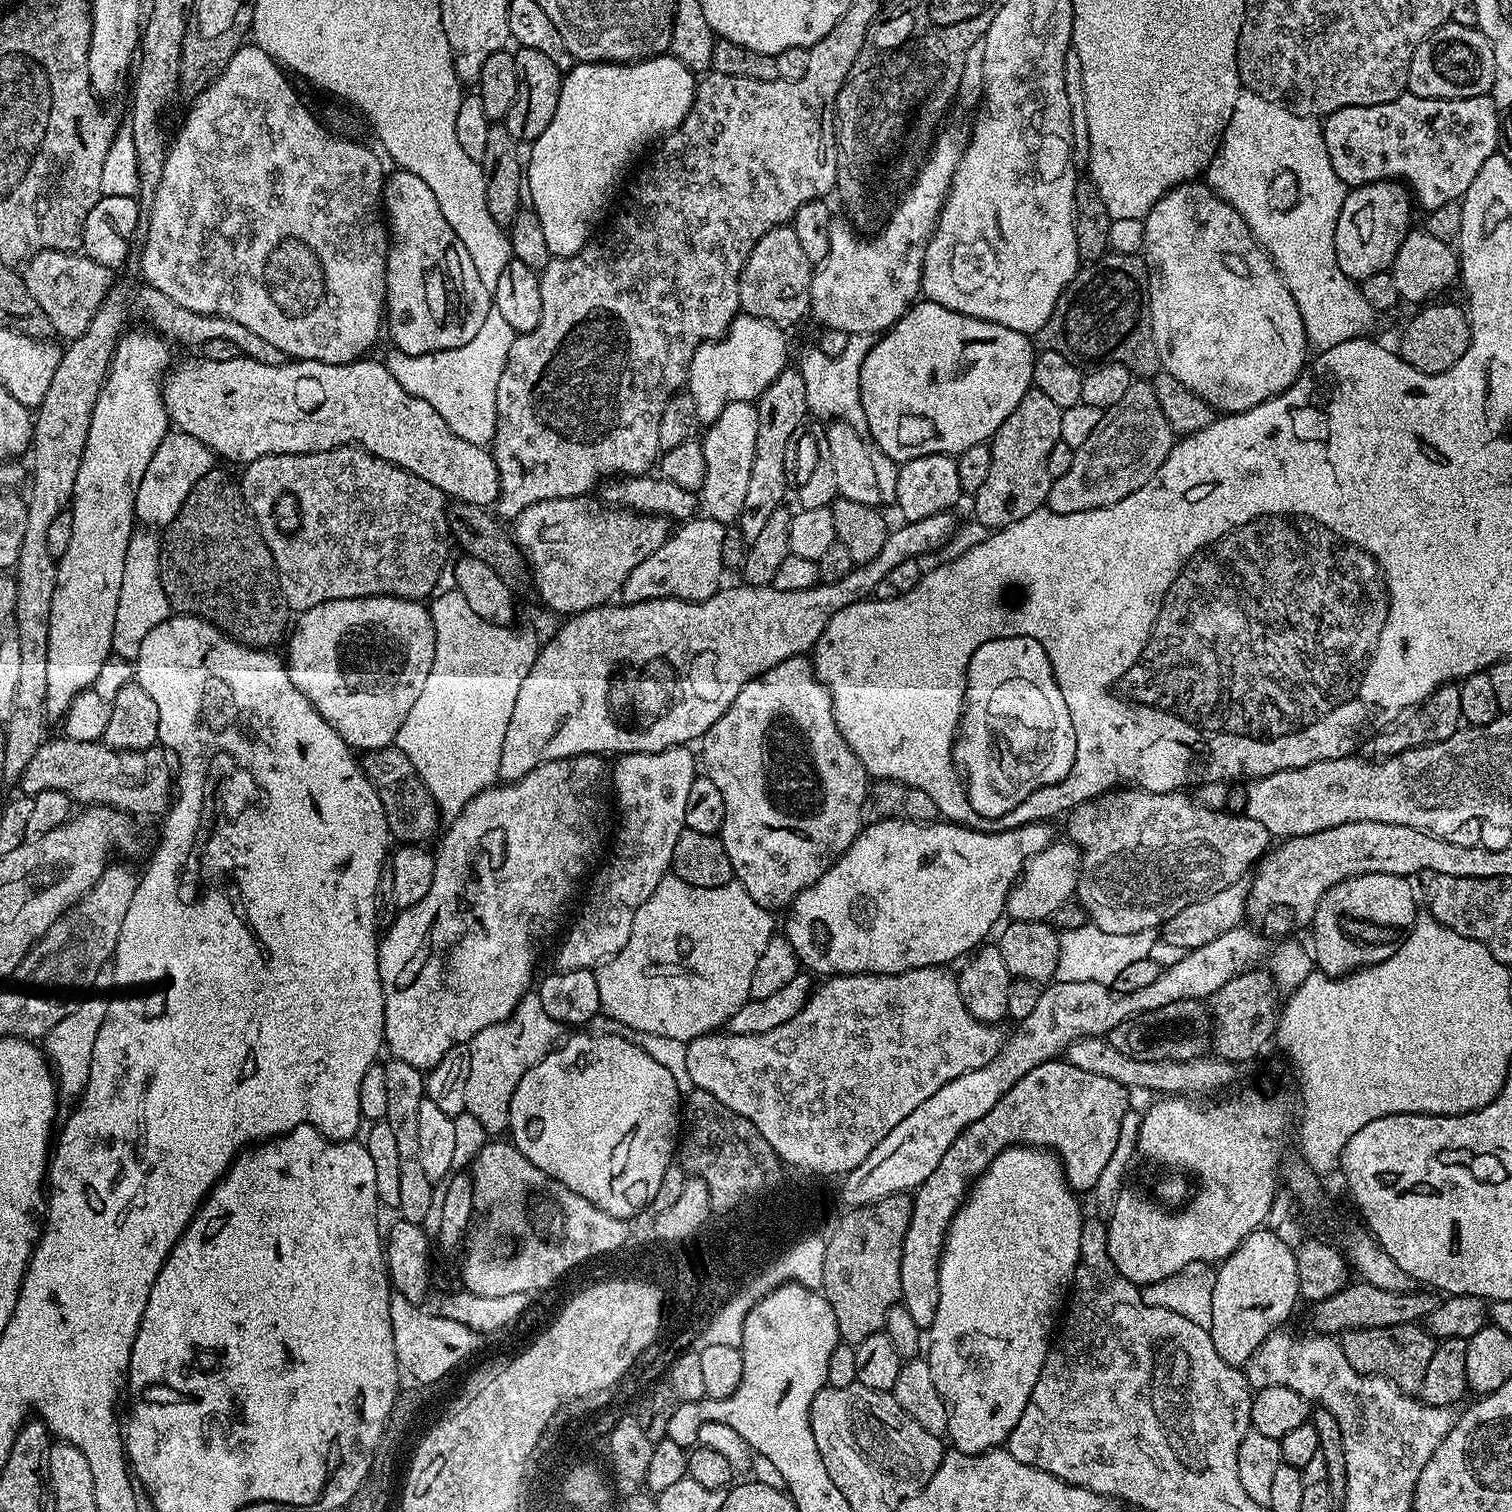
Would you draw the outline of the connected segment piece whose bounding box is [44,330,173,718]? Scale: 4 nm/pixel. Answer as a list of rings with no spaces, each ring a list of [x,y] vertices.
[[[125,331],[116,345],[112,368],[90,418],[78,478],[74,478],[70,505],[74,531],[66,554],[58,558],[54,598],[50,602],[44,706],[49,717],[63,717],[73,698],[95,685],[102,662],[113,655],[112,635],[128,540],[134,534],[138,486],[146,466],[150,466],[150,458],[154,458],[154,450],[158,450],[170,431],[162,395],[162,373],[173,359],[172,352],[165,337],[147,331]]]

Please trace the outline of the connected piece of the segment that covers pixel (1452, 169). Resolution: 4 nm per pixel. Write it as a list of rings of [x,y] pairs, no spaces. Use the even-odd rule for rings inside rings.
[[[1411,94],[1394,98],[1374,106],[1350,106],[1323,117],[1326,154],[1330,154],[1330,163],[1334,165],[1334,174],[1342,178],[1349,186],[1373,184],[1379,180],[1403,182],[1410,189],[1415,203],[1431,210],[1446,206],[1446,202],[1460,200],[1470,184],[1474,182],[1482,162],[1497,155],[1498,122],[1500,114],[1498,104],[1491,95],[1475,96],[1465,100],[1423,100]]]

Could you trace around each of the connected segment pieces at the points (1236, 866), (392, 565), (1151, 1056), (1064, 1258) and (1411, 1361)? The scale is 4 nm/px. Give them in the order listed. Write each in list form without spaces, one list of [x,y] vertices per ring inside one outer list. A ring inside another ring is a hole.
[[[1127,786],[1104,792],[1095,800],[1087,800],[1072,809],[1067,817],[1067,839],[1080,849],[1080,877],[1075,899],[1084,907],[1091,923],[1106,930],[1106,934],[1159,929],[1183,907],[1245,879],[1253,865],[1269,851],[1270,837],[1262,822],[1254,822],[1243,814],[1231,816],[1224,811],[1205,808],[1194,800],[1192,804],[1183,791],[1147,792]]]
[[[343,444],[334,450],[322,450],[310,454],[278,454],[263,456],[243,469],[244,477],[239,477],[240,491],[248,503],[248,511],[256,518],[260,533],[276,563],[280,589],[286,598],[289,609],[299,614],[318,606],[322,602],[334,602],[359,596],[397,596],[403,600],[427,601],[437,591],[436,583],[444,572],[444,563],[448,560],[448,538],[450,542],[450,512],[446,495],[438,486],[426,482],[425,478],[416,477],[396,464],[378,458],[354,444]]]
[[[1183,1000],[1170,1006],[1162,1006],[1153,1012],[1144,1012],[1124,1021],[1110,1034],[1110,1042],[1122,1054],[1142,1062],[1158,1060],[1189,1060],[1205,1055],[1210,1048],[1210,1036],[1206,1031],[1206,1012],[1201,1001]]]
[[[1017,1146],[1002,1150],[994,1158],[994,1162],[990,1162],[988,1169],[976,1179],[963,1204],[948,1224],[948,1233],[944,1237],[939,1260],[940,1289],[937,1313],[934,1314],[934,1322],[926,1332],[926,1359],[930,1366],[930,1374],[934,1378],[934,1386],[938,1386],[938,1394],[946,1406],[947,1439],[950,1444],[952,1440],[951,1447],[955,1451],[965,1452],[971,1456],[976,1456],[979,1452],[990,1452],[993,1448],[1001,1447],[1014,1430],[1014,1426],[1018,1426],[1018,1418],[1022,1418],[1022,1410],[1026,1410],[1026,1402],[1034,1390],[1034,1382],[1038,1382],[1038,1374],[1042,1374],[1042,1366],[1048,1357],[1050,1337],[1057,1327],[1066,1293],[1071,1289],[1072,1279],[1080,1261],[1080,1239],[1085,1221],[1081,1216],[1080,1203],[1077,1193],[1068,1186],[1061,1161],[1051,1151]]]
[[[1419,1323],[1399,1324],[1393,1328],[1354,1328],[1339,1337],[1346,1362],[1363,1376],[1381,1376],[1394,1387],[1409,1394],[1419,1393],[1426,1378],[1437,1341]]]

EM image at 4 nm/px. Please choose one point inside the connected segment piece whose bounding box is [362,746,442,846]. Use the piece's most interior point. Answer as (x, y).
(413, 816)

